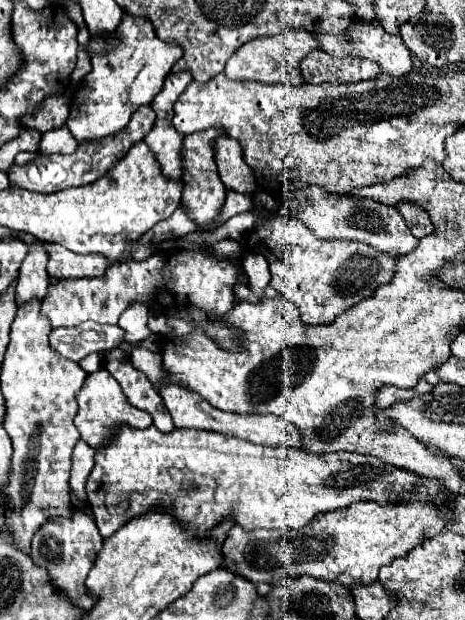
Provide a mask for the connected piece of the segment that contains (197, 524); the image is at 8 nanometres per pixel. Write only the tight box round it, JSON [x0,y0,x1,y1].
[87,426,421,538]

